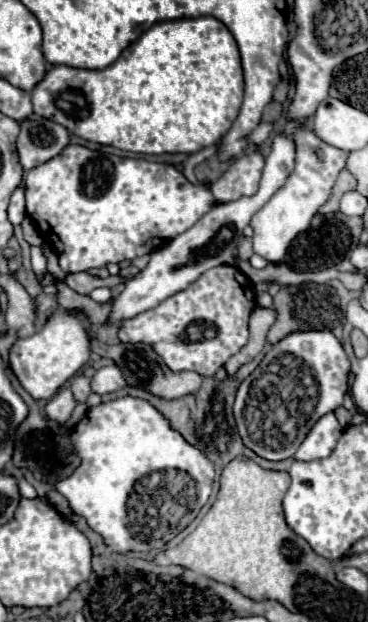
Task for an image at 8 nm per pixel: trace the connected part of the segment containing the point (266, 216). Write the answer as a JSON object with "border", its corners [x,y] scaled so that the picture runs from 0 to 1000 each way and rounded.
{"border":[[[840,204],[818,207],[802,220],[807,230],[807,252],[802,252],[802,272],[785,281],[780,294],[731,320],[731,326],[688,346],[682,365],[688,365],[688,400],[698,410],[709,410],[731,423],[758,423],[791,387],[807,381],[807,375],[829,371],[851,352],[851,346],[867,339],[867,333],[894,320],[899,301],[921,281],[921,275],[938,268],[943,246],[889,233],[872,227]]]}

